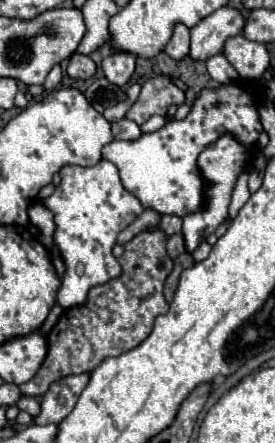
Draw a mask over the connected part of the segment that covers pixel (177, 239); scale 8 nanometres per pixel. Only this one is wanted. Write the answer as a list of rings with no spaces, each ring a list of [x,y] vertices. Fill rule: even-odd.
[[[171,235],[167,239],[167,253],[171,259],[177,259],[181,253],[185,253],[185,243],[181,235]]]

